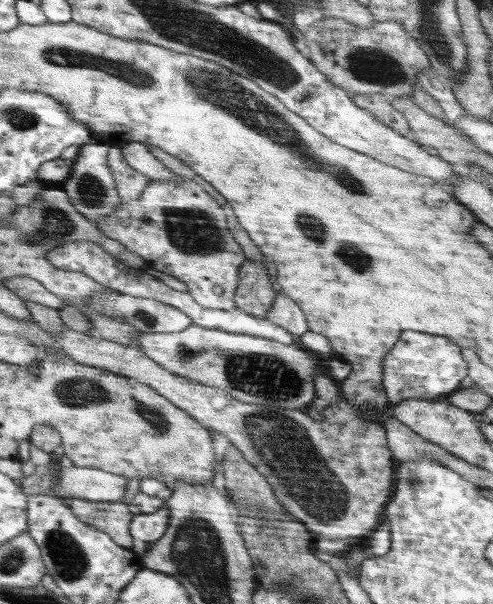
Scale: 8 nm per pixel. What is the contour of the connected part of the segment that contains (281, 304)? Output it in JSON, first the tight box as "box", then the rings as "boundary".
{"box":[265,291,309,336],"boundary":[[[283,291],[276,294],[271,307],[267,310],[265,317],[287,329],[289,333],[295,336],[303,336],[303,333],[309,331],[308,320],[304,316],[301,307],[297,305]]]}

